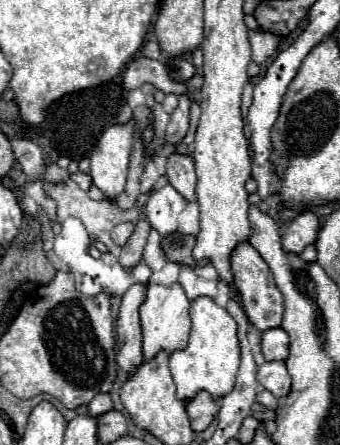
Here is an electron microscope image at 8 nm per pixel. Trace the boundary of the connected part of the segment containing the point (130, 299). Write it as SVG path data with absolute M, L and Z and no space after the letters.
M133 285L123 295L121 307L119 307L115 355L117 355L117 365L125 375L133 375L143 363L141 323L139 323L139 305L145 299L143 295L145 295L145 287Z

